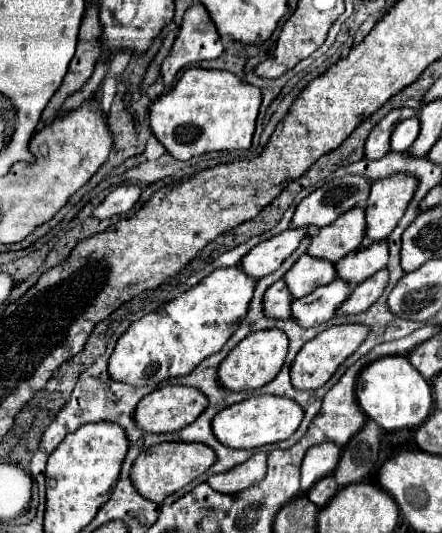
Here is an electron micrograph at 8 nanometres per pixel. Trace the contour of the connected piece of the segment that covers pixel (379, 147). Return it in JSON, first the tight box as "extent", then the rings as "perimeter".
{"extent":[365,109,417,159],"perimeter":[[[393,109],[387,117],[383,117],[383,121],[379,121],[379,125],[375,125],[375,129],[371,129],[367,141],[365,141],[365,159],[381,159],[387,149],[389,149],[389,137],[391,131],[395,129],[395,125],[401,119],[409,119],[415,117],[417,111],[415,109]]]}

